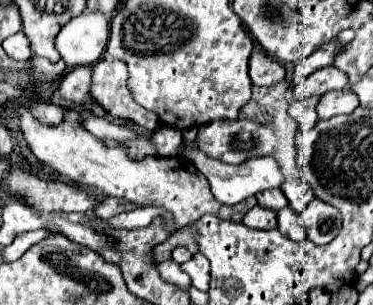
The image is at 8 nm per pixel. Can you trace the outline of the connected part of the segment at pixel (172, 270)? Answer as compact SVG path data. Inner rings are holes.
M163 261L163 263L157 265L157 269L159 269L159 273L161 273L161 277L163 277L165 281L175 283L175 285L179 285L181 289L189 289L191 281L189 281L189 277L181 271L179 263L175 263L175 261Z

